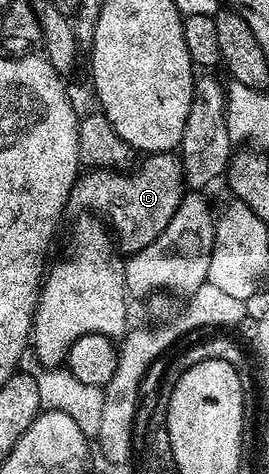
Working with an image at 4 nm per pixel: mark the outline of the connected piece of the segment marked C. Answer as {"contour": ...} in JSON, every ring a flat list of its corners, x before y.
{"contour":[[175,152,144,155,130,170,87,170,75,181,70,207,105,218,120,253,140,252,169,226,185,195,183,161]]}

